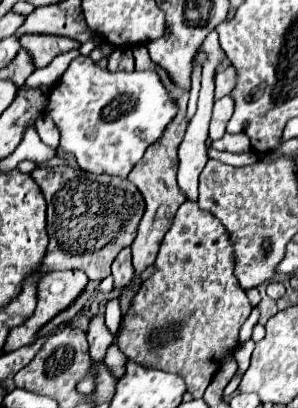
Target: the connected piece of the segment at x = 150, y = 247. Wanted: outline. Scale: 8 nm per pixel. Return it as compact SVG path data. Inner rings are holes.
M135 47L133 49L133 55L135 55L135 69L137 71L145 71L145 69L151 69L151 71L157 71L157 75L161 77L167 93L171 95L171 99L177 103L179 111L177 117L167 125L167 129L163 131L161 139L151 143L151 147L147 147L143 159L133 167L133 171L129 173L129 181L135 183L135 187L141 191L143 199L145 199L145 215L141 217L139 225L137 225L137 235L133 239L133 265L135 265L135 273L141 273L147 265L153 265L155 261L155 255L159 251L159 243L163 239L163 235L167 233L167 229L171 227L171 219L175 215L175 211L179 209L179 205L185 201L183 199L183 193L179 191L177 187L177 147L179 147L179 139L183 139L183 133L185 133L185 127L187 127L187 119L185 119L185 109L187 109L187 91L179 91L169 75L165 71L161 71L161 67L155 67L155 63L151 61L149 53L147 53L147 47Z

